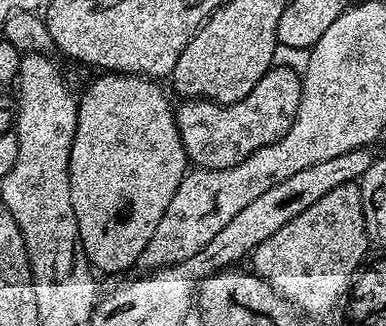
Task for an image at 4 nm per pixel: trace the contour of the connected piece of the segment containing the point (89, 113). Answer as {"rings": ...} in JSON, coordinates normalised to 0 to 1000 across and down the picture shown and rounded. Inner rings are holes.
{"rings":[[[259,224],[251,242],[231,261],[202,304],[197,344],[202,347],[202,383],[192,408],[192,445],[181,457],[179,561],[181,617],[189,623],[192,660],[199,666],[202,715],[207,718],[207,755],[220,770],[228,804],[251,834],[259,831],[321,831],[329,819],[350,822],[363,801],[368,764],[389,742],[389,724],[399,718],[399,699],[409,678],[420,678],[420,653],[430,653],[430,629],[451,607],[466,558],[492,512],[492,491],[482,457],[472,445],[472,420],[461,408],[456,380],[456,344],[448,319],[435,319],[425,279],[412,252],[373,239],[370,230],[326,230],[319,224]]]}

